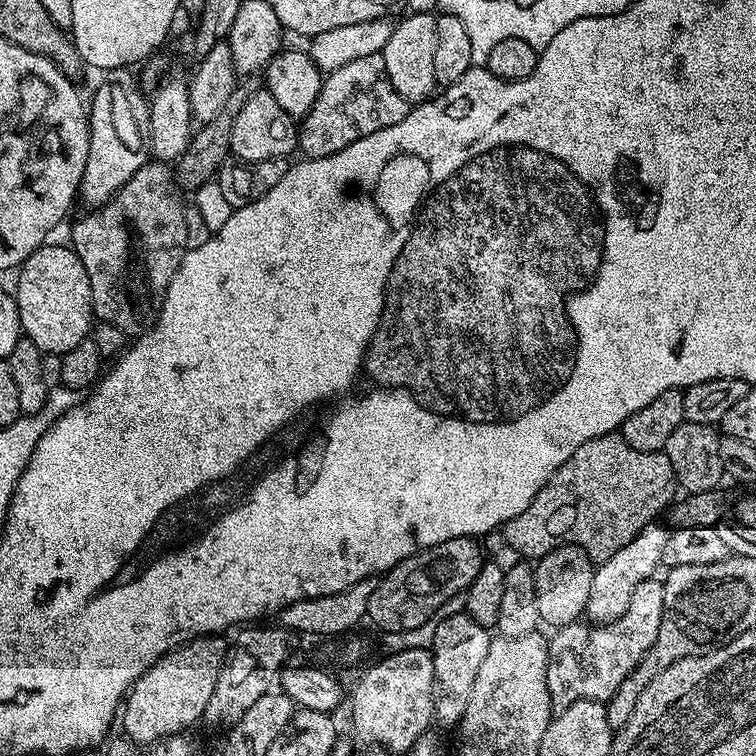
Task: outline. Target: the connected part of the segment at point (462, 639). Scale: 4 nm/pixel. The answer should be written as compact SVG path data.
M463 611L454 614L454 618L439 621L434 627L432 653L432 714L437 725L441 724L449 730L459 725L462 714L466 714L466 706L470 703L470 693L474 687L474 677L486 659L486 650L490 650L490 642L494 639L489 629L483 628L474 618Z

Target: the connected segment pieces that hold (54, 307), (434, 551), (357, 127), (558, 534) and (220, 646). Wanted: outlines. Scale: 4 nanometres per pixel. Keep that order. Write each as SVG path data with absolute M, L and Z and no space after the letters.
M44 244L20 265L18 275L14 295L26 339L45 354L74 350L78 342L89 339L94 327L90 278L86 278L86 266L82 266L82 258L78 258L71 246Z
M463 536L438 542L438 546L423 548L410 558L398 562L376 580L374 594L370 594L367 619L373 620L381 633L414 630L429 623L446 598L461 595L470 582L474 582L482 563L480 552L481 545L473 537Z
M370 54L367 58L354 58L354 62L346 62L338 70L324 76L324 84L320 87L314 106L298 124L298 148L307 159L326 158L330 154L338 154L338 150L346 150L350 142L358 142L358 138L366 138L366 134L374 134L374 130L386 130L386 126L395 126L406 118L410 104L394 90L390 78L386 74L386 62L381 54Z
M619 434L590 438L558 466L530 506L504 524L504 543L520 558L531 552L542 557L561 544L573 544L599 562L618 554L630 538L659 517L659 512L665 513L677 496L676 475L662 450L634 450Z
M223 635L199 636L189 644L182 644L154 662L146 674L142 674L128 690L122 706L124 716L123 735L136 744L153 744L168 736L187 733L191 724L200 724L204 719L206 702L214 694L218 674L228 657L229 641Z

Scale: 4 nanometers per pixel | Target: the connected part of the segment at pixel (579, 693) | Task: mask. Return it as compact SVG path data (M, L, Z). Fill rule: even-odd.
M653 578L638 582L634 594L630 594L630 604L626 606L626 614L622 618L610 620L606 624L577 622L567 624L565 628L557 628L548 640L548 661L546 662L546 686L550 692L553 709L559 710L579 700L599 700L606 702L614 698L614 690L626 682L626 678L642 662L646 650L654 646L654 638L658 638L658 626L662 622L664 609L664 580Z

